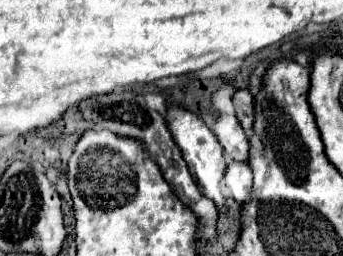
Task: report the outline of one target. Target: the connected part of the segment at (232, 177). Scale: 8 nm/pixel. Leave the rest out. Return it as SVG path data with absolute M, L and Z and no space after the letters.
M227 158L225 186L227 186L227 194L235 198L239 204L247 202L253 186L251 166L247 162L233 162L233 158Z

